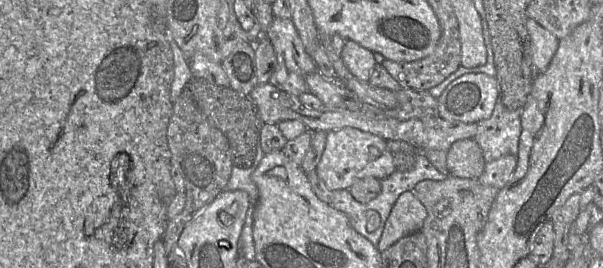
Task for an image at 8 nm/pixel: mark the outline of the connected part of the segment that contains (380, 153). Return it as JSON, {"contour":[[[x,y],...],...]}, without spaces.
{"contour":[[[353,127],[327,132],[326,146],[316,167],[318,177],[331,191],[349,189],[357,180],[375,177],[383,180],[396,171],[393,153],[387,148],[387,140]]]}

